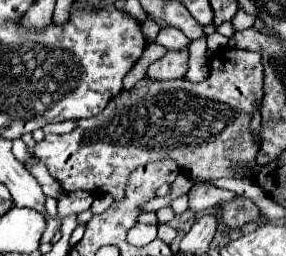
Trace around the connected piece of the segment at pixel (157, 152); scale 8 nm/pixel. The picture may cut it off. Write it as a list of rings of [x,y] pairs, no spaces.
[[[224,47],[212,53],[208,65],[210,75],[202,83],[190,83],[186,79],[140,79],[132,91],[116,95],[98,115],[94,115],[92,119],[80,119],[78,127],[72,133],[46,135],[40,143],[36,143],[36,155],[46,163],[50,175],[60,183],[64,191],[84,189],[90,193],[110,193],[116,201],[122,199],[126,179],[138,165],[146,165],[162,157],[172,157],[178,167],[190,177],[232,177],[232,163],[254,165],[258,153],[258,145],[254,141],[254,135],[250,133],[250,121],[264,93],[260,53]]]

